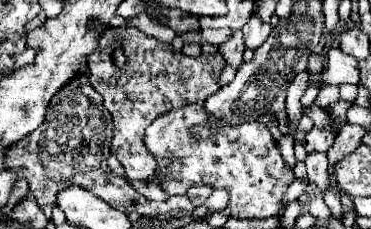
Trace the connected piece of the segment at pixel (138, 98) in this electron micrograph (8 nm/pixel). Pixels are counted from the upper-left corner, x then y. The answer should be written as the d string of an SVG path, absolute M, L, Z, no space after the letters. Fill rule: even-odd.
M125 27L109 29L99 37L99 49L91 53L87 67L91 85L103 95L105 107L113 117L111 153L125 167L125 177L129 181L147 181L155 173L157 163L143 145L145 127L169 109L177 109L187 103L203 105L209 95L219 91L219 75L225 67L225 59L219 53L187 57L181 51L175 51L169 43L147 37L135 27ZM119 45L125 47L123 51L127 55L127 63L123 67L115 67L111 59L113 49Z

